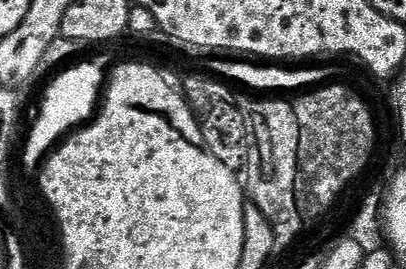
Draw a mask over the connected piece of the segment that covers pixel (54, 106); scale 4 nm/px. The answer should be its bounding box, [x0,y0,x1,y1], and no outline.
[24,62,106,166]

